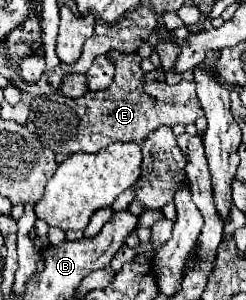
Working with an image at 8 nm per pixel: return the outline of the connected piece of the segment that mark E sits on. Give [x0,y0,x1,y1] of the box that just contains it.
[25,51,201,155]

